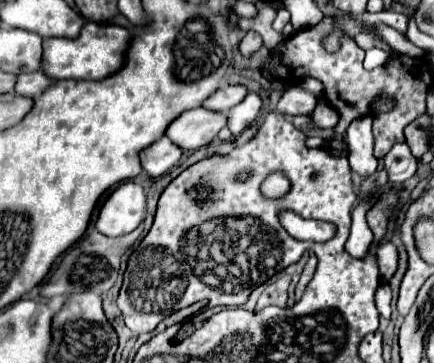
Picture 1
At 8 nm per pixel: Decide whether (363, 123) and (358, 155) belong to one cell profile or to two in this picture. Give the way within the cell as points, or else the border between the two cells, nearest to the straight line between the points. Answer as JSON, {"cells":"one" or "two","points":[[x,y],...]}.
{"cells":"one","points":[[366,150]]}

